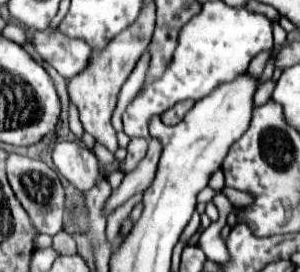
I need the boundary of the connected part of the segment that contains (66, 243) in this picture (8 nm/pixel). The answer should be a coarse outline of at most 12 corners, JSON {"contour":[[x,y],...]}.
{"contour":[[59,231],[53,247],[61,255],[75,255],[77,247],[69,233]]}

